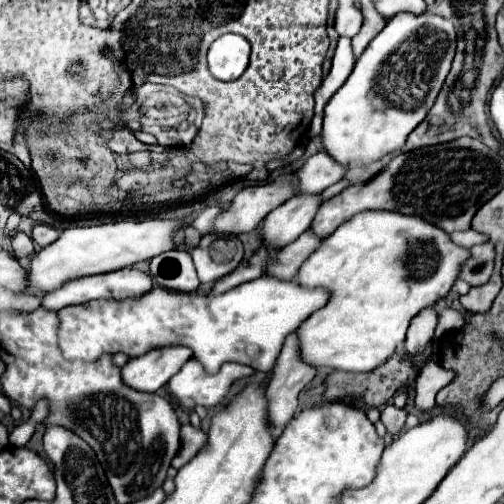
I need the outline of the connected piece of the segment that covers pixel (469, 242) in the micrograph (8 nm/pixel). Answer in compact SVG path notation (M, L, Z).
M468 229L468 231L460 231L460 233L452 233L450 239L452 239L456 245L460 245L460 247L474 247L474 245L478 245L478 243L484 243L488 237L476 233L476 231L472 231L472 229Z

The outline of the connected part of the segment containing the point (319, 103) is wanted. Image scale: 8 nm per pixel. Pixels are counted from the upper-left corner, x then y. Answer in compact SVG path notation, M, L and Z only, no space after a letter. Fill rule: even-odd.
M340 37L338 41L338 47L336 47L336 53L334 53L334 59L332 59L332 69L330 73L322 79L320 87L316 89L314 93L314 99L316 99L316 113L314 113L314 119L310 123L310 135L316 137L320 133L320 127L322 127L322 117L324 117L324 105L328 103L330 95L336 93L344 81L348 79L348 75L352 73L352 65L354 65L356 57L352 53L352 47L350 47L350 39L348 37Z

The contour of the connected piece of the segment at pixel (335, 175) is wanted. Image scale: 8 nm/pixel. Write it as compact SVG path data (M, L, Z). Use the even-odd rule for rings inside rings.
M328 153L312 155L298 171L296 171L296 195L318 195L326 187L338 183L344 177L346 167L340 167Z

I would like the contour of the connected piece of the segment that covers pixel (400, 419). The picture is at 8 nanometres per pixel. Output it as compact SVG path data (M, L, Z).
M384 405L382 407L382 417L380 421L386 425L386 431L390 435L398 435L404 429L404 421L406 421L406 411L404 409L396 409L394 405Z

